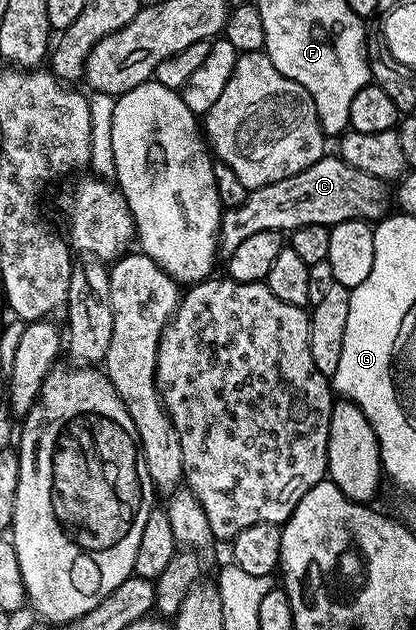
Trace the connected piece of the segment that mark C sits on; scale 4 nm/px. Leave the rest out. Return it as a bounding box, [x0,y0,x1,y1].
[218,156,393,256]

